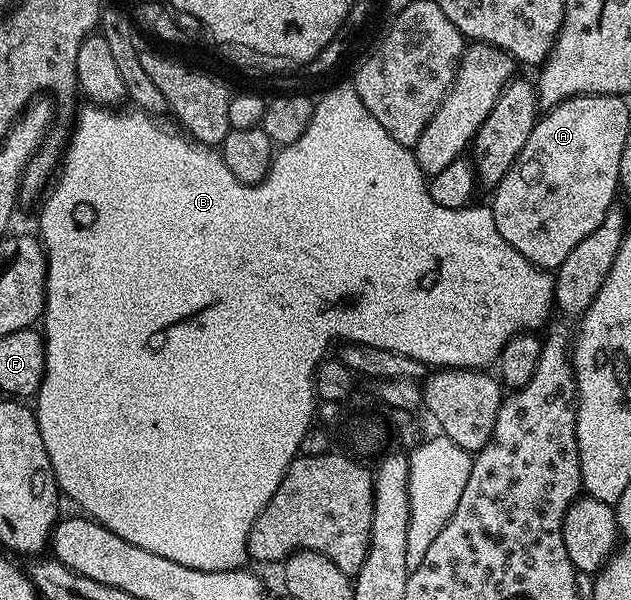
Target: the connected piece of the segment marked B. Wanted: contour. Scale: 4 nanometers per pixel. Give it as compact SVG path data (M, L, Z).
M347 84L347 86L335 86L335 87L333 87L333 88L332 88L332 90L327 90L327 91L325 91L325 92L324 92L324 94L323 94L323 95L321 95L321 96L320 96L320 98L317 98L317 101L316 101L316 102L315 102L315 111L314 111L314 112L313 112L313 116L312 116L312 117L311 117L311 119L310 119L310 120L309 120L309 128L305 128L305 132L301 132L301 136L300 136L300 137L299 137L299 138L298 138L298 140L296 140L296 141L295 141L295 142L294 142L294 143L293 143L293 144L289 144L289 145L288 145L288 146L284 146L284 147L282 147L282 149L280 149L280 150L279 150L279 151L278 151L278 153L276 153L276 154L275 154L275 155L274 155L274 157L272 157L272 159L271 159L271 166L270 166L270 168L268 168L268 169L267 169L267 174L266 174L266 175L265 175L265 177L263 177L263 178L262 178L262 180L261 180L261 181L260 181L260 182L255 182L255 183L254 183L254 184L252 184L252 185L251 185L251 186L245 186L245 185L243 185L243 183L242 183L242 182L239 182L239 181L238 181L238 180L237 180L237 176L233 176L233 172L229 172L229 168L228 168L228 167L227 167L227 165L225 165L225 164L224 164L224 162L223 162L223 156L222 156L222 153L220 153L220 151L219 151L219 150L218 150L218 149L215 149L215 148L212 148L212 147L210 147L210 146L204 146L204 145L203 145L203 143L201 143L201 142L196 142L196 141L194 141L194 140L192 140L192 139L191 139L191 138L190 138L190 137L187 137L187 136L184 136L184 135L183 135L183 134L182 134L182 133L179 133L179 134L180 134L180 135L179 135L179 134L174 134L174 132L173 132L173 131L171 131L171 130L166 130L166 128L165 128L165 127L163 127L163 126L162 126L162 124L161 124L161 123L163 123L163 122L162 122L162 121L159 121L159 120L156 120L156 119L155 119L155 118L154 118L154 117L152 117L152 116L151 116L151 115L149 115L149 114L147 114L147 113L146 113L146 112L145 112L145 111L143 111L143 110L139 110L139 109L136 109L136 108L128 108L128 109L129 109L129 110L119 110L119 109L123 109L123 108L104 108L104 107L102 107L102 106L100 106L100 105L98 105L98 104L87 104L87 107L85 107L85 108L84 108L84 110L83 110L83 111L81 111L81 112L80 112L80 114L79 114L79 119L77 119L77 120L76 120L76 122L75 122L75 131L73 131L73 132L72 132L72 134L71 134L71 139L69 139L69 140L68 140L68 142L67 142L67 150L66 150L66 146L65 146L65 149L64 149L64 150L63 150L63 151L62 151L62 154L61 154L61 165L60 165L60 166L59 166L59 167L58 167L58 170L57 170L57 177L56 177L56 178L55 178L55 179L54 179L54 182L53 182L53 185L52 185L52 186L51 186L51 187L50 187L50 189L48 189L48 190L47 190L47 191L46 191L46 194L45 194L45 197L44 197L44 198L43 198L43 199L42 199L42 202L43 202L43 201L44 201L44 202L43 202L43 207L41 207L41 208L40 208L40 210L39 210L39 231L37 231L37 234L38 234L38 237L39 237L39 238L40 238L40 239L41 239L41 241L42 241L42 243L43 243L43 253L44 253L44 254L46 254L46 255L47 255L47 295L46 295L46 296L45 296L45 300L44 300L44 301L43 301L43 317L42 317L42 319L41 319L41 333L42 333L42 336L43 336L43 379L42 379L42 380L41 380L41 384L40 384L40 385L39 385L39 393L38 393L38 394L36 394L36 395L35 395L35 397L34 397L34 399L33 399L33 409L34 409L34 412L35 412L35 419L36 419L36 420L37 420L37 424L38 424L38 425L39 425L39 431L40 431L40 432L41 432L41 440L45 440L45 452L49 452L49 460L50 460L50 461L51 461L51 467L52 467L52 468L53 468L53 476L54 476L54 477L55 477L55 483L57 483L57 485L59 485L59 489L60 489L60 491L61 491L61 494L62 494L62 497L63 497L63 498L64 498L64 499L67 499L67 498L72 498L72 500L73 500L73 501L75 501L75 502L76 502L76 504L77 504L77 505L79 505L79 506L80 506L80 508L81 508L81 509L83 509L83 510L80 510L80 511L82 511L82 513L83 513L83 514L84 514L84 515L86 515L86 517L88 517L88 518L93 518L93 519L95 519L95 521L97 521L97 522L100 522L100 524L102 524L102 525L103 525L103 526L104 526L104 527L105 527L105 528L109 528L109 529L110 529L110 530L111 530L111 531L113 531L113 533L114 533L114 534L116 534L116 535L117 535L117 536L121 536L121 540L129 540L129 544L137 544L137 548L145 548L145 552L157 552L157 556L165 556L165 560L173 560L173 561L174 561L174 562L176 562L176 563L177 563L177 564L185 564L185 568L197 568L197 569L198 569L198 570L208 570L208 571L209 571L209 572L217 572L217 571L218 571L218 570L238 570L238 569L240 569L240 567L242 567L242 566L243 566L243 565L244 565L244 563L246 563L246 562L247 562L247 561L248 561L248 557L247 557L247 541L248 541L248 540L249 540L249 528L253 528L253 520L257 520L257 516L258 516L258 515L259 515L259 513L261 513L261 512L262 512L262 511L263 511L263 509L264 509L264 508L265 508L265 504L269 504L269 500L273 500L273 492L277 492L277 488L278 488L278 487L279 487L279 485L280 485L280 484L281 484L281 480L282 480L282 479L283 479L283 477L284 477L284 476L285 476L285 472L286 472L286 471L287 471L287 469L288 469L288 468L289 468L289 464L290 464L290 463L291 463L291 462L292 462L292 460L294 460L294 459L295 459L295 457L296 457L296 456L297 456L297 455L298 455L298 454L299 454L299 445L300 445L300 444L301 444L301 438L302 438L302 436L303 436L303 435L305 435L305 432L306 432L306 430L307 430L307 429L309 429L309 428L311 428L311 427L312 427L312 426L313 426L313 420L311 420L311 417L313 417L313 416L314 416L314 414L315 414L315 406L316 406L316 407L317 407L317 391L316 391L316 388L315 388L315 376L316 376L316 373L317 373L317 371L318 371L318 369L319 369L319 364L320 364L320 362L322 362L322 361L324 361L324 358L325 358L325 355L326 355L326 354L327 354L327 353L328 353L328 351L327 351L327 352L326 352L326 350L327 350L327 341L329 341L329 340L330 340L330 338L339 338L339 339L338 339L338 340L342 340L342 341L343 341L343 342L360 342L360 343L361 343L361 344L365 344L365 345L366 345L366 346L372 346L372 347L373 347L373 348L389 348L389 352L401 352L401 356L409 356L409 357L410 357L410 358L412 358L412 359L413 359L413 360L417 360L417 361L418 361L418 362L424 362L424 364L425 364L425 365L427 365L427 367L429 367L429 368L458 368L458 369L461 369L461 370L478 370L478 369L480 369L480 368L487 368L487 367L490 367L490 366L487 366L487 365L489 365L489 364L490 364L490 362L491 362L491 365L492 365L492 363L494 363L494 362L495 362L495 361L496 361L496 359L498 359L498 356L499 356L499 353L500 353L500 352L501 352L501 348L505 348L505 344L506 344L506 343L507 343L507 342L508 342L508 340L510 340L510 339L511 339L511 337L513 337L513 335L514 335L514 334L518 334L518 333L520 333L520 332L535 332L535 331L538 331L538 330L539 330L539 329L540 329L540 328L543 328L543 327L546 327L546 326L547 326L547 325L548 325L548 322L549 322L549 319L550 319L550 318L551 318L551 317L552 317L552 315L551 315L551 316L550 316L550 314L553 314L553 307L554 307L554 304L555 304L555 280L554 280L554 277L552 277L552 275L551 275L551 274L550 274L550 273L548 273L548 271L545 271L545 270L542 270L542 268L540 268L540 266L534 266L534 265L533 265L533 264L532 264L532 262L531 262L531 261L529 261L529 259L528 259L528 258L526 258L526 257L525 257L525 256L521 256L521 252L517 252L517 248L513 248L513 244L509 244L509 243L508 243L508 242L507 242L507 241L506 241L506 240L505 240L505 236L501 236L501 232L497 232L497 224L496 224L496 223L495 223L495 217L494 217L494 216L493 216L493 212L492 212L492 211L491 211L491 207L490 207L490 205L487 205L487 204L483 204L483 206L475 206L475 205L476 205L476 204L468 204L468 205L465 205L465 206L463 206L463 207L462 207L462 208L460 208L460 209L459 209L459 210L454 210L454 209L453 209L453 208L441 208L441 204L437 204L437 203L436 203L436 202L435 202L435 201L434 201L434 200L433 200L433 196L432 196L432 195L431 195L431 192L430 192L430 189L429 189L429 182L428 182L428 179L427 179L427 178L426 178L426 177L425 177L425 175L424 175L424 173L423 173L423 170L422 170L422 169L421 169L421 168L420 168L420 166L419 166L419 165L418 165L418 164L417 164L417 160L416 160L416 159L415 159L415 156L414 156L414 153L412 153L412 151L411 151L411 150L410 150L410 149L408 149L408 147L405 147L405 146L402 146L402 145L401 145L401 144L397 144L397 140L393 140L393 136L389 136L389 132L385 132L385 128L381 128L381 124L377 124L377 120L373 120L373 116L372 116L372 115L371 115L371 113L370 113L370 112L369 112L369 108L365 108L365 104L361 104L361 96L357 96L357 92L356 92L356 91L355 91L355 88L354 88L354 85L351 85L351 84Z

